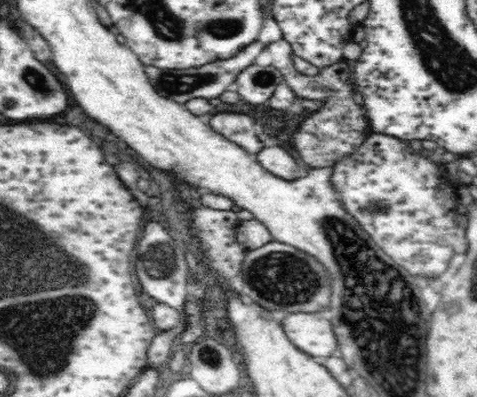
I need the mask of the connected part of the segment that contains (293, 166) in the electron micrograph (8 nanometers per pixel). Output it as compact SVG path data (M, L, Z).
M263 146L256 153L257 161L267 171L287 180L301 177L301 167L297 161L281 146Z

